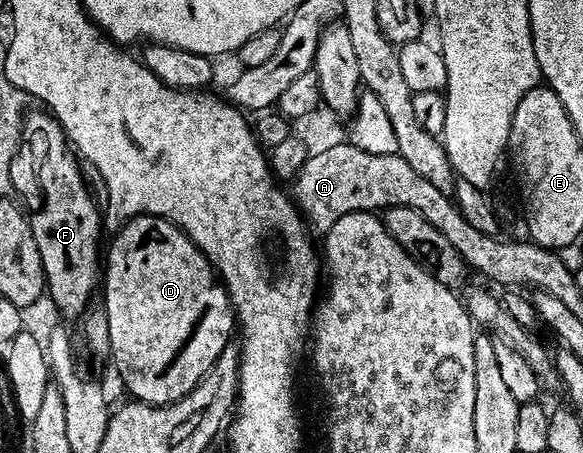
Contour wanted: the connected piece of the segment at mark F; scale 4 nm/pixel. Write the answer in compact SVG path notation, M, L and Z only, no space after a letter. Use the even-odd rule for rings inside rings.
M43 109L25 113L24 134L40 134L45 142L44 155L40 158L40 190L44 193L44 203L40 211L31 215L32 231L34 232L34 244L38 244L38 256L42 256L42 268L44 269L44 285L46 294L52 298L56 310L61 319L79 319L93 301L92 293L97 293L98 283L102 278L102 246L100 250L100 236L102 237L101 215L102 210L96 207L88 186L84 183L84 174L80 171L81 159L72 149L64 129L56 123L56 119Z

